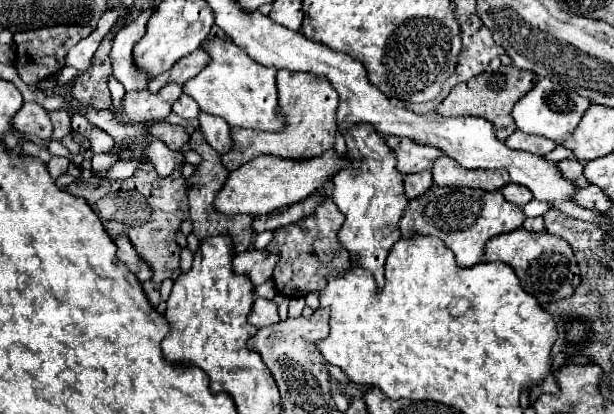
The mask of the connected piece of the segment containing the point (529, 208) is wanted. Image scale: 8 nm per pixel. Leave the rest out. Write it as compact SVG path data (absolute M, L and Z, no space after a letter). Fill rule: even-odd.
M537 199L529 201L529 203L523 207L523 211L525 211L527 217L539 217L539 215L545 215L549 209L553 209L553 207L551 207L547 201L537 201Z

